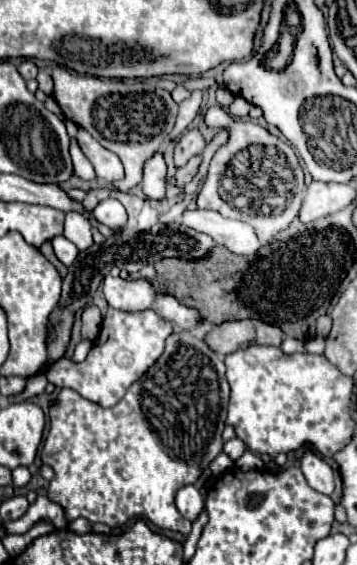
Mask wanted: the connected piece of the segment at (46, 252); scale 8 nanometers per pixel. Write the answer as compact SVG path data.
M47 241L40 248L42 254L58 269L60 275L64 278L68 270L66 270L65 266L57 259L57 257L53 254L52 245L50 241Z

